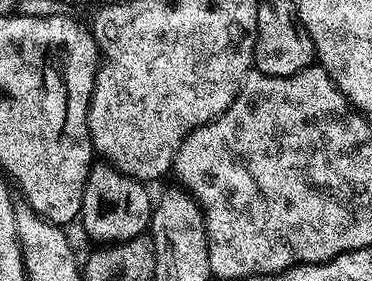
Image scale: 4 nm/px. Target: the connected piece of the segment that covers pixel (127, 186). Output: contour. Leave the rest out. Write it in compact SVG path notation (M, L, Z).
M107 161L93 162L86 177L78 216L79 222L84 222L85 233L92 239L100 239L96 241L104 245L124 243L145 234L152 221L154 199L144 187L147 186L141 180L131 179Z

